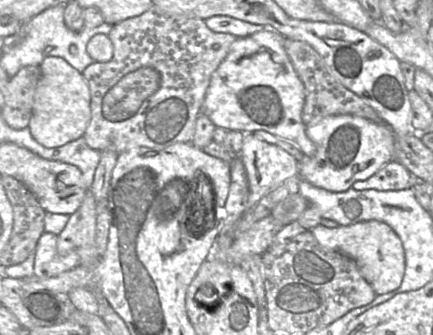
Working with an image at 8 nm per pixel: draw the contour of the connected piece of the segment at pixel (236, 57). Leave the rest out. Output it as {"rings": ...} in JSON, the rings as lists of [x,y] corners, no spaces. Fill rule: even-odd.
{"rings":[[[260,31],[238,38],[212,74],[201,112],[216,126],[225,130],[252,133],[262,130],[293,142],[304,157],[313,156],[314,143],[307,137],[302,121],[306,90],[284,47],[284,37],[275,31]]]}

